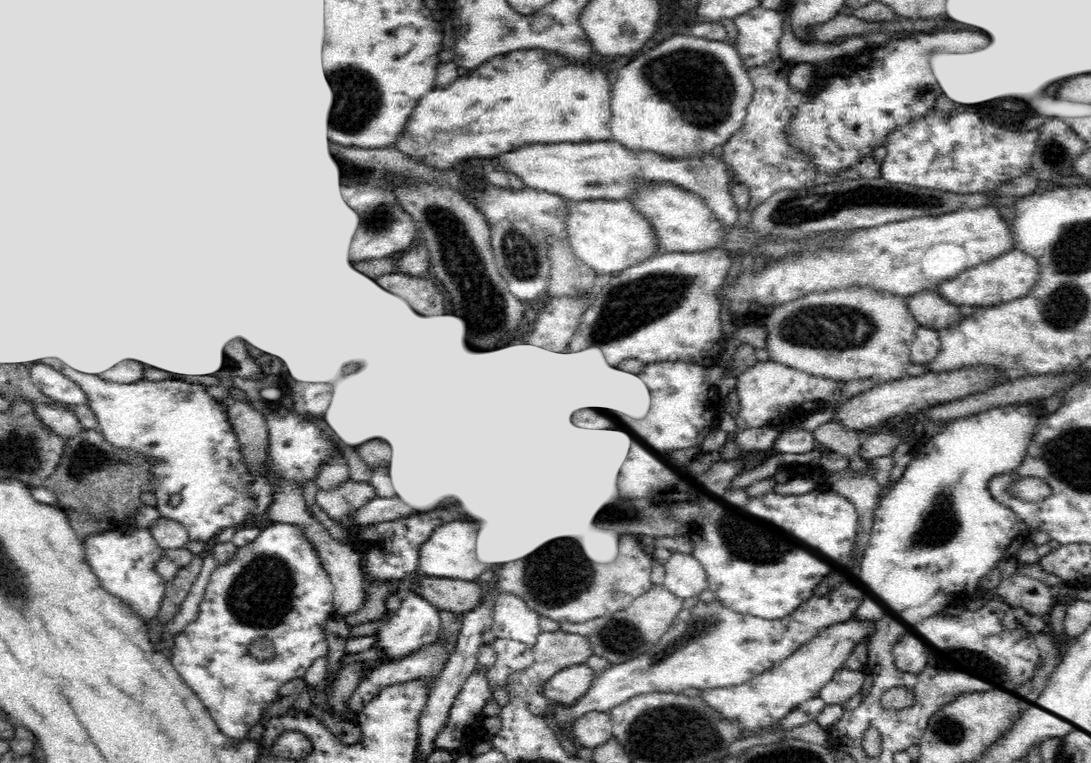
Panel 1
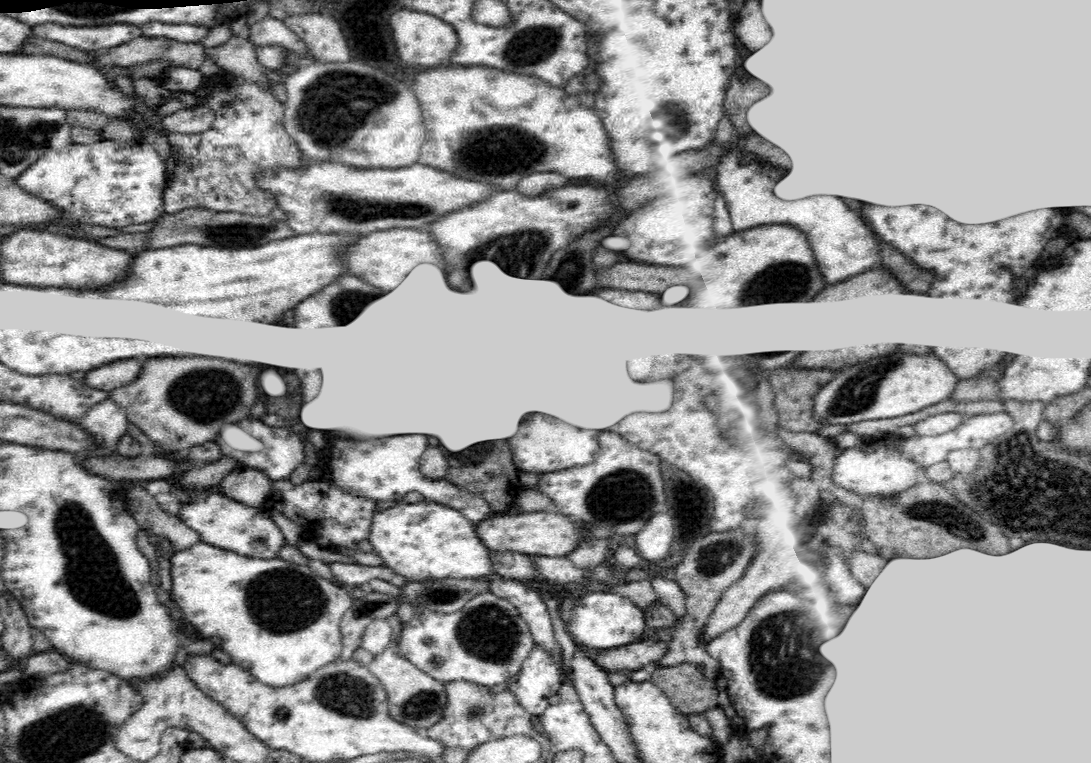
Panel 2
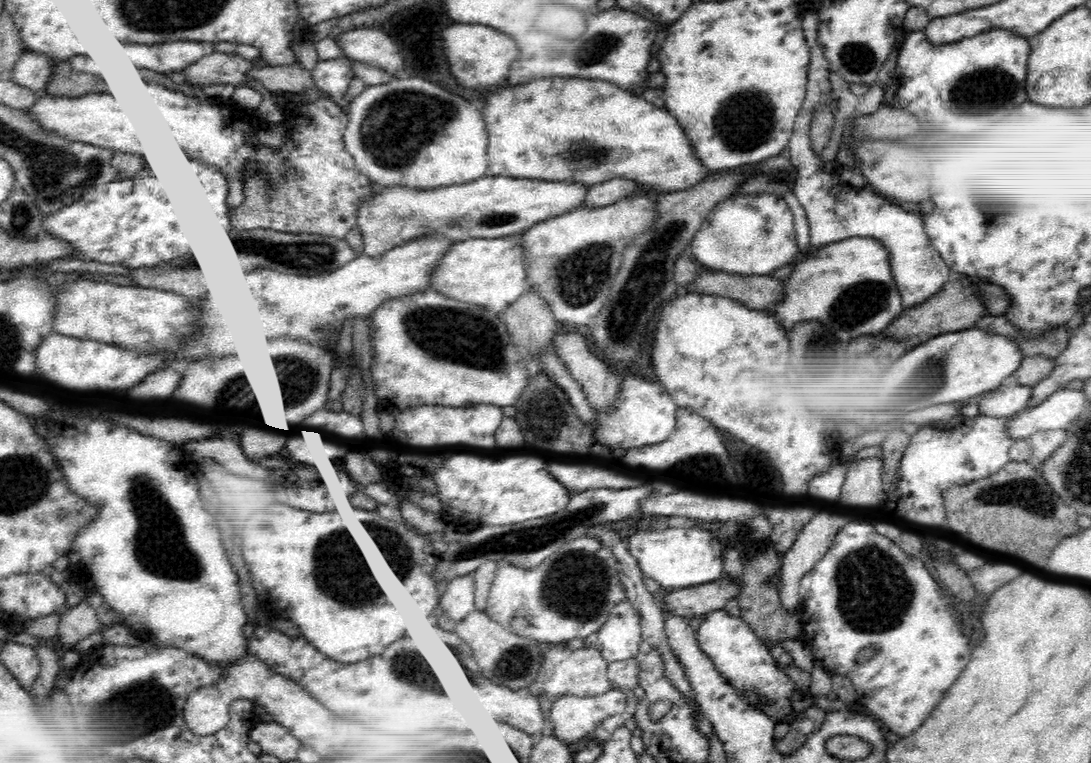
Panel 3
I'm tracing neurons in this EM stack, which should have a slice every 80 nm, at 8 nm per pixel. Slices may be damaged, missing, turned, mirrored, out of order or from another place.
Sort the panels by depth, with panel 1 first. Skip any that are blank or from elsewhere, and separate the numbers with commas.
1, 3, 2

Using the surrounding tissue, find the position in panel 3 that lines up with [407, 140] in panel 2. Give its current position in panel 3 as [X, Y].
[473, 153]

